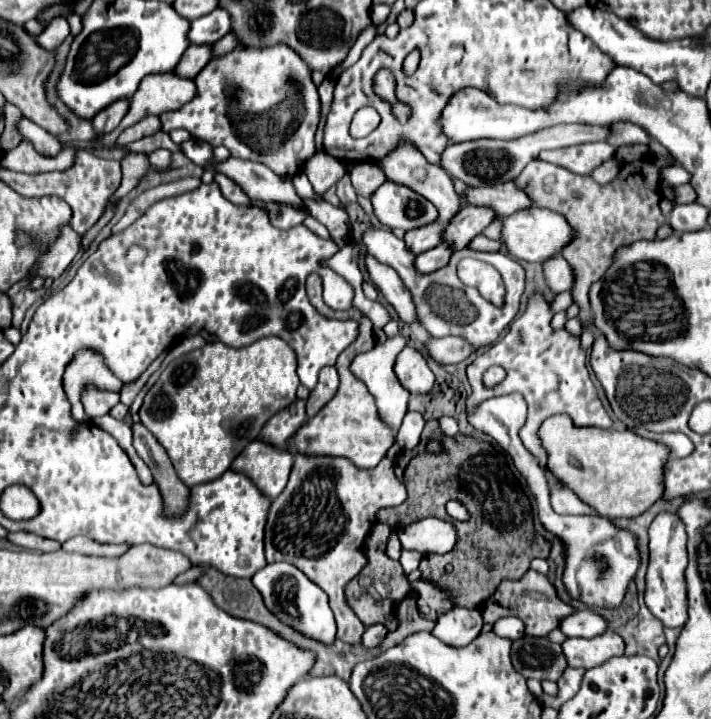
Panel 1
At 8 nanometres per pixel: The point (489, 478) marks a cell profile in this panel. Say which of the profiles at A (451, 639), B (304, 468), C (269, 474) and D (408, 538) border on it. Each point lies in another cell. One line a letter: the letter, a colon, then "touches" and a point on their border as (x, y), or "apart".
A: touches (465, 607)
B: touches (394, 505)
C: apart
D: touches (441, 519)

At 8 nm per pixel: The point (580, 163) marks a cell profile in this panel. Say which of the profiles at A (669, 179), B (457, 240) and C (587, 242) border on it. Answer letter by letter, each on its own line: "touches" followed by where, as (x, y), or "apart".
A: apart
B: apart
C: touches (563, 167)

